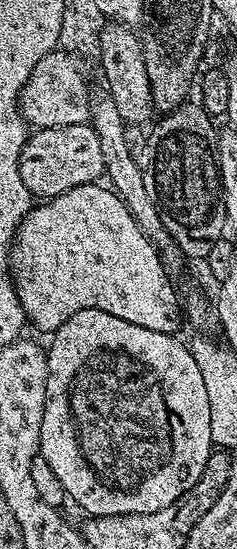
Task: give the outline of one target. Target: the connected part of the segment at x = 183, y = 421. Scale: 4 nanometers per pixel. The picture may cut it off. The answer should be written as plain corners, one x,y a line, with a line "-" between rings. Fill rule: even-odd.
83,310
59,330
57,336
52,337
49,344
50,378
49,393
47,394
47,416
45,418
45,455
52,464
57,475
64,481
66,489
77,495
82,509
91,512
130,512
131,514
159,514
159,510
167,510
167,506
175,506
179,498
184,498
195,490
199,478
211,467
209,455
215,452
211,440
211,418
208,416
207,392
200,377
199,367
193,361
190,349
181,345
180,339
172,336
151,334
147,330
133,328
133,404
137,404
137,396
141,396
141,408
129,408
129,376
125,376
125,368
129,368
129,360
125,360
125,324
117,324
117,318
111,314
103,314
99,310
-
97,376
113,376
113,380
97,380
-
61,384
67,387
81,384
81,388
89,388
93,396
81,396
81,404
73,404
73,395
61,396

